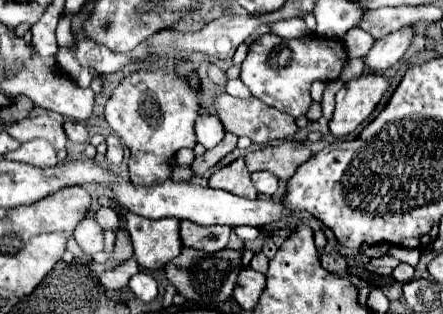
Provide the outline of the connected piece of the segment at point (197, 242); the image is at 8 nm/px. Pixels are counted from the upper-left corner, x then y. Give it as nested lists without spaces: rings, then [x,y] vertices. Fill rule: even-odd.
[[[183,220],[179,226],[179,236],[183,246],[203,252],[219,252],[227,248],[229,234],[231,234],[229,226],[199,226],[187,220]]]

